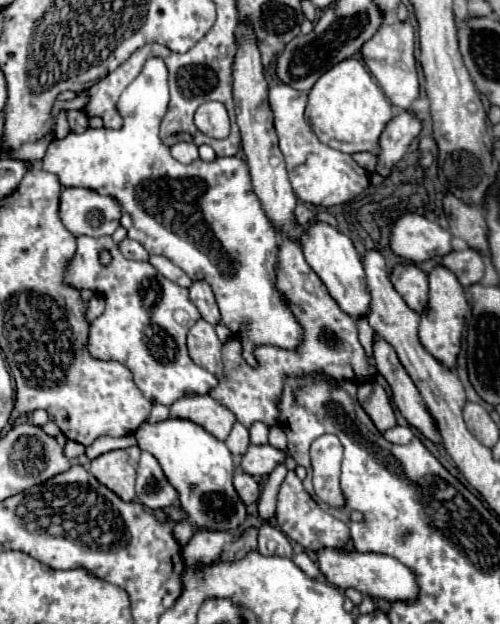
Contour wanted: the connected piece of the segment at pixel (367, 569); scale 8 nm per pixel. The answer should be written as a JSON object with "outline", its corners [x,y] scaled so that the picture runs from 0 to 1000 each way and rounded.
{"outline":[[[640,881],[636,885],[636,907],[660,936],[668,936],[676,942],[712,942],[716,949],[724,949],[740,958],[760,958],[760,962],[776,962],[776,965],[792,965],[792,962],[832,965],[836,949],[840,949],[836,933],[832,933],[832,920],[784,891],[720,888],[712,881],[704,881],[704,885]]]}

